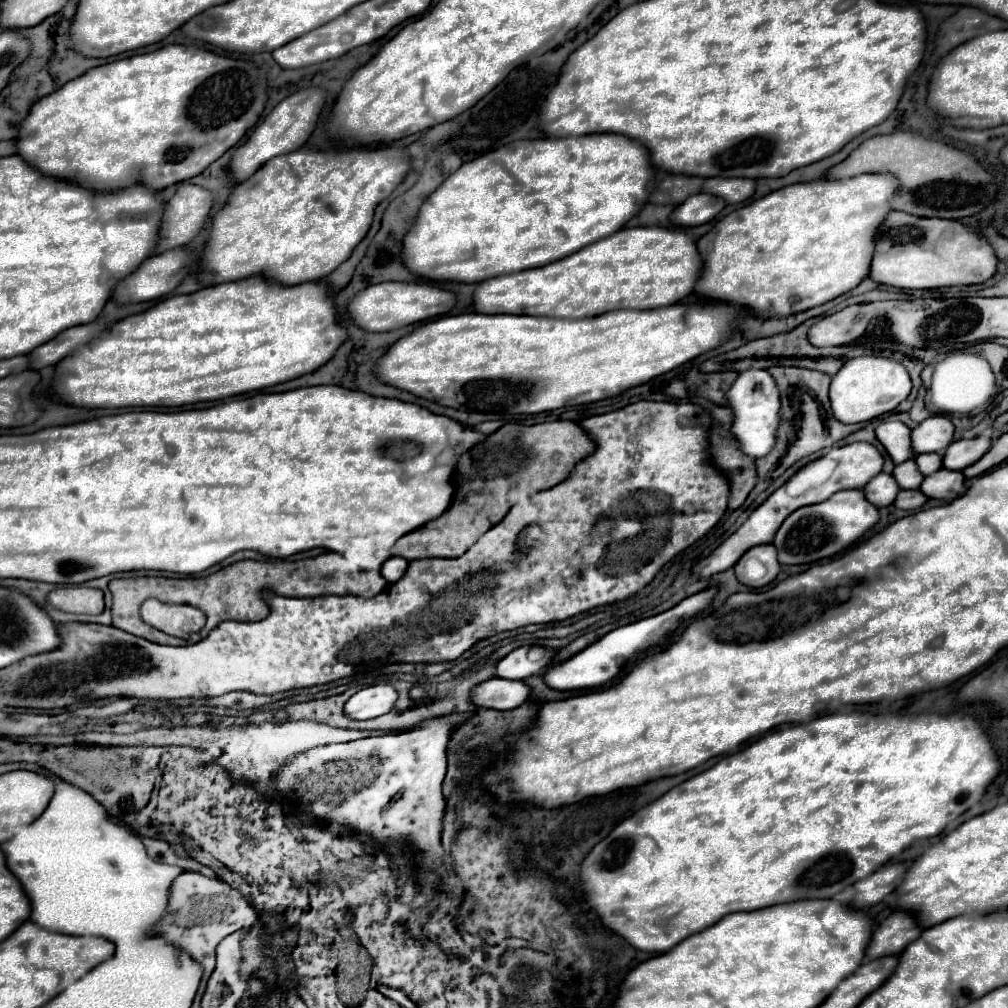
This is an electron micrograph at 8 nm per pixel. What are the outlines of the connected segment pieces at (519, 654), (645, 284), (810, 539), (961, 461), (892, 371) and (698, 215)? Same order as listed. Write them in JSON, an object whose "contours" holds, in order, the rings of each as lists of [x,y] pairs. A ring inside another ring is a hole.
{"contours":[[[[537,645],[535,647],[519,647],[497,663],[495,677],[527,679],[531,675],[539,675],[539,671],[551,663],[553,655],[555,655],[553,649],[545,649],[545,647],[537,647]],[[519,675],[527,675],[527,677],[519,677]]],[[[631,227],[599,239],[545,267],[487,279],[475,287],[477,313],[517,313],[557,319],[597,317],[615,309],[657,309],[687,297],[699,277],[701,259],[691,235],[677,229]]],[[[839,491],[823,503],[797,509],[783,521],[773,539],[773,545],[777,547],[777,559],[781,565],[803,565],[833,557],[847,549],[851,543],[855,543],[877,521],[879,511],[871,507],[863,491]]],[[[975,437],[969,441],[967,439],[953,441],[943,455],[943,467],[951,471],[963,471],[965,467],[979,461],[979,457],[987,453],[989,447],[991,447],[991,439],[987,437]]],[[[855,357],[849,359],[831,383],[831,409],[835,419],[841,423],[863,423],[871,421],[883,413],[893,411],[901,401],[905,401],[911,393],[911,379],[907,369],[885,357]]],[[[707,193],[691,195],[683,205],[675,207],[675,211],[671,213],[671,221],[681,227],[703,225],[711,221],[723,207],[725,207],[725,201],[715,195],[707,195]]]]}

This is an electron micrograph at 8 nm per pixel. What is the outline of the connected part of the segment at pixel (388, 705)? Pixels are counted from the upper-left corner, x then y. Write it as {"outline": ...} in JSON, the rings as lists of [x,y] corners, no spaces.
{"outline":[[[389,683],[371,685],[367,689],[357,691],[343,707],[349,719],[373,719],[385,715],[393,709],[397,701],[397,691]]]}

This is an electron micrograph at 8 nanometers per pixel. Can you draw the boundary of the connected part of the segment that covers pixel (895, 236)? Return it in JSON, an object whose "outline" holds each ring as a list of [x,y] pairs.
{"outline":[[[891,211],[875,233],[875,253],[869,277],[875,283],[899,289],[937,289],[951,285],[973,285],[993,277],[997,257],[985,237],[975,235],[961,221],[919,219]]]}

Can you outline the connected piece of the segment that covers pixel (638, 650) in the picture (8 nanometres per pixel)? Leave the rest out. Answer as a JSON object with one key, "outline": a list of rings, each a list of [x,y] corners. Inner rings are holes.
{"outline":[[[707,589],[701,591],[697,595],[691,595],[687,599],[683,599],[679,605],[675,605],[673,609],[659,613],[655,617],[649,619],[641,619],[637,623],[629,623],[623,627],[613,629],[611,633],[607,633],[605,637],[597,639],[595,643],[591,643],[589,647],[585,647],[583,651],[579,651],[577,655],[569,657],[563,663],[553,663],[547,667],[543,681],[557,691],[581,691],[581,689],[595,689],[595,687],[603,687],[605,683],[609,683],[611,679],[615,679],[620,675],[621,669],[626,666],[627,661],[635,659],[649,649],[657,645],[663,638],[674,632],[679,623],[683,623],[685,619],[697,615],[701,609],[705,609],[709,605],[709,601],[715,597],[717,589]]]}

